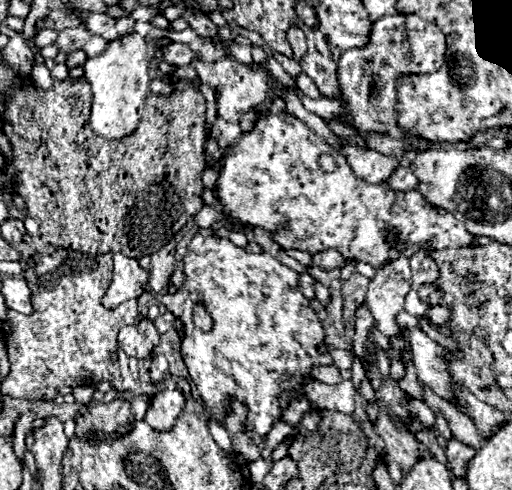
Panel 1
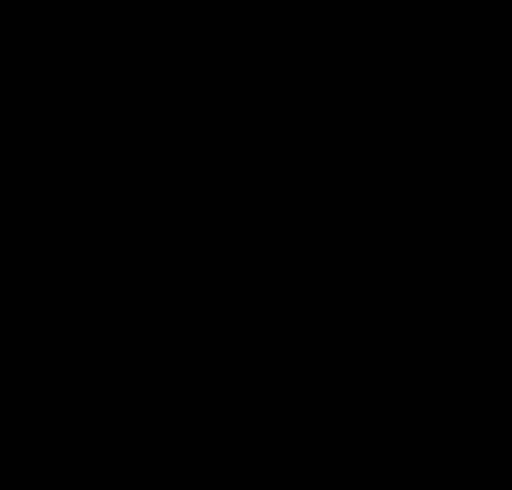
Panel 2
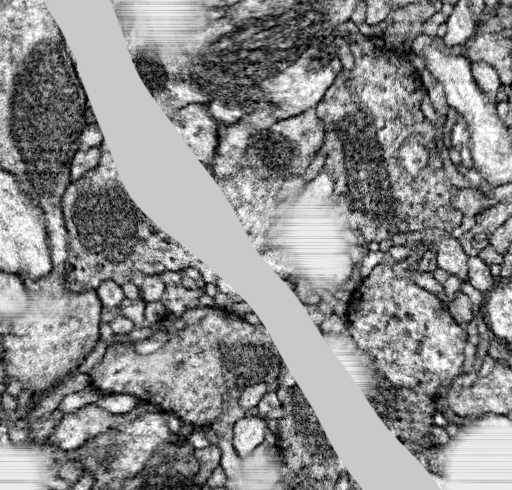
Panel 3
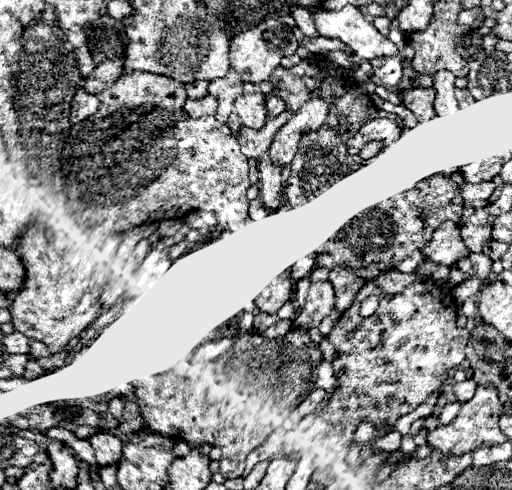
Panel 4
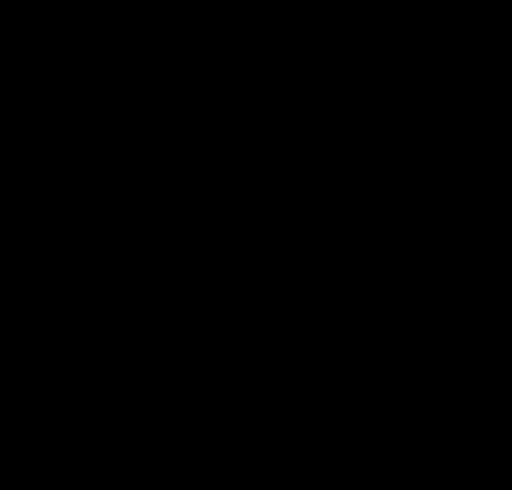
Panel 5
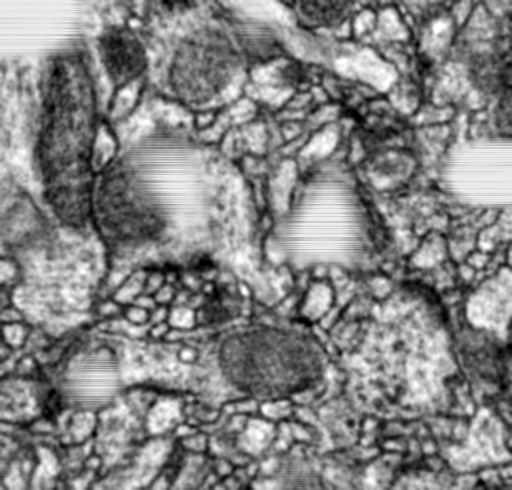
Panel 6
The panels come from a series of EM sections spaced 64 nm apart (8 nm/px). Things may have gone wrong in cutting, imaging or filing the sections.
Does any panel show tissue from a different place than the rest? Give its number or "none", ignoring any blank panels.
1

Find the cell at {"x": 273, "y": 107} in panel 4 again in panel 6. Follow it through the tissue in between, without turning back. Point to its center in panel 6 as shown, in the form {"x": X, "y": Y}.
{"x": 292, "y": 129}

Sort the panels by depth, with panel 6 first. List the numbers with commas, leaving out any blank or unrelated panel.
6, 4, 3

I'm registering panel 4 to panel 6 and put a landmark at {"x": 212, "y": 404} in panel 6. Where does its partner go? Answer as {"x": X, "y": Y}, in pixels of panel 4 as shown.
{"x": 238, "y": 457}

